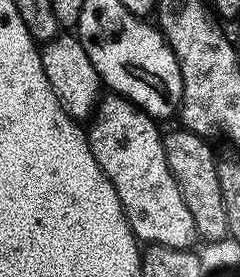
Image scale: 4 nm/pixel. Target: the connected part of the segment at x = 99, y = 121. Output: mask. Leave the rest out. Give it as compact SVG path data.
M108 93L97 102L86 134L102 173L106 173L114 185L114 193L118 193L118 201L124 206L137 240L148 245L157 243L188 249L198 239L194 217L190 217L178 181L170 173L170 165L166 165L164 135L156 127L159 127L157 120L151 119L129 99Z

